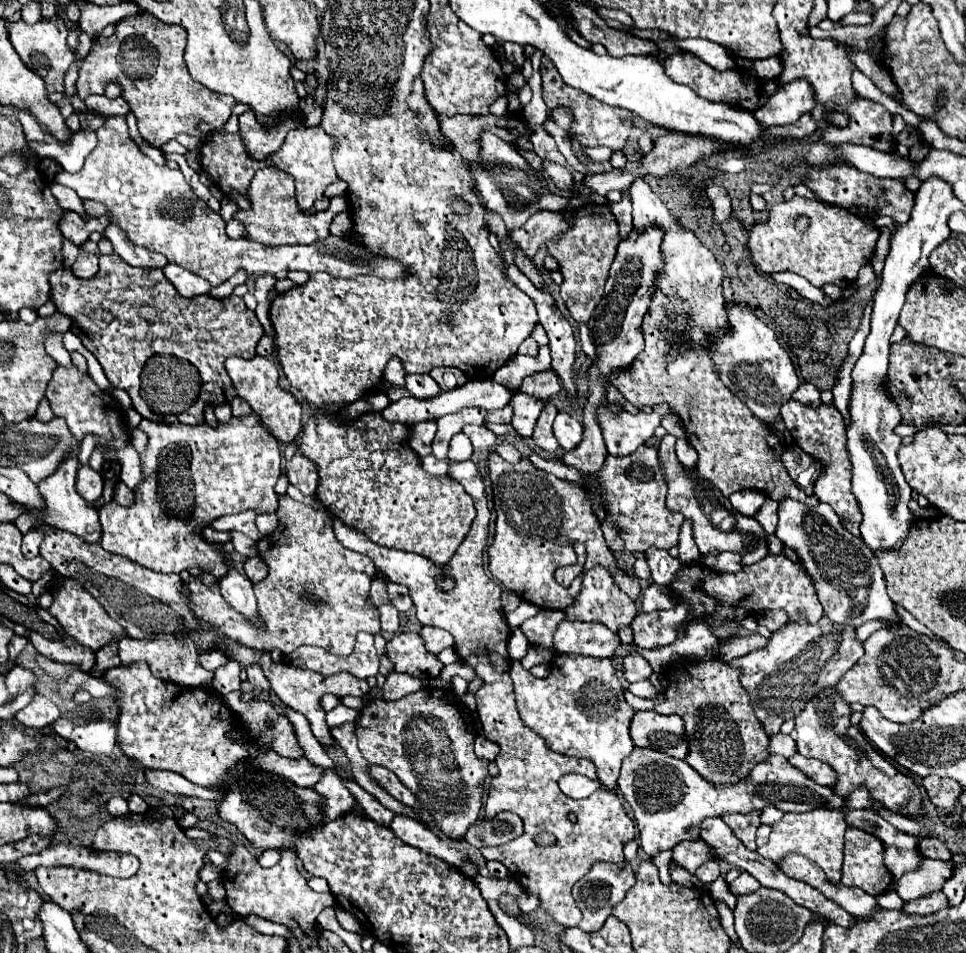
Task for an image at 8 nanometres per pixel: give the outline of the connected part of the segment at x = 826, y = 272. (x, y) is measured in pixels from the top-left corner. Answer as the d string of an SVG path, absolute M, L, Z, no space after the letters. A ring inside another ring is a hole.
M794 195L792 201L782 201L770 207L770 217L766 223L756 223L752 227L750 233L750 241L748 241L748 249L756 261L756 265L764 271L764 273L776 273L776 271L792 271L796 275L802 275L804 279L808 279L814 287L822 289L828 283L834 285L844 285L846 289L852 287L854 279L858 277L858 269L862 265L866 265L870 261L870 257L874 255L876 249L876 241L880 237L880 229L866 225L860 217L854 217L848 209L840 209L838 205L830 205L830 203L822 203L818 199L804 199ZM794 215L808 215L810 217L810 229L808 233L798 233L794 229Z

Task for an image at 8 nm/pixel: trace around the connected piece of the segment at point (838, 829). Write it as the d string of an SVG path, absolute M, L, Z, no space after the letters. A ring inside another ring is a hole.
M812 809L806 813L786 813L776 825L772 825L770 841L764 847L758 847L758 855L780 861L782 857L790 853L804 855L812 859L820 869L826 873L826 879L840 883L842 877L842 851L844 851L844 833L846 833L846 821L844 811L840 809Z

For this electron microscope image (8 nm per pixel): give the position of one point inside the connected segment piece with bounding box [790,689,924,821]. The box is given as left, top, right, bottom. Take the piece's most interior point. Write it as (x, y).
(823, 731)

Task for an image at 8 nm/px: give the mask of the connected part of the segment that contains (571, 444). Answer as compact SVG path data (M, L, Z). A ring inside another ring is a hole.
M558 413L554 419L554 435L564 451L574 449L582 439L582 423L568 413Z

